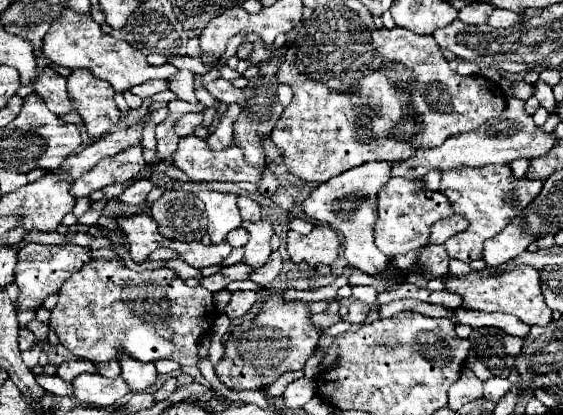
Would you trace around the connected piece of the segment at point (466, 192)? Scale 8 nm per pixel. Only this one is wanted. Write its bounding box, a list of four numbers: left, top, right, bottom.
[441,165,543,263]

